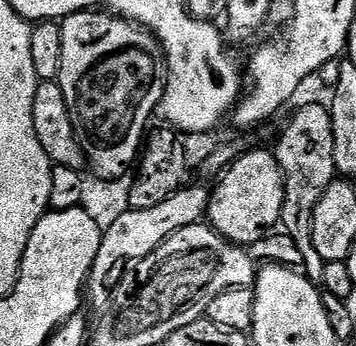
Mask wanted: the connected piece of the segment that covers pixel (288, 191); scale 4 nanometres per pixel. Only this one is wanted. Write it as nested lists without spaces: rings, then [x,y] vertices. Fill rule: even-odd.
[[[304,104],[288,120],[280,141],[274,147],[276,161],[280,163],[280,169],[284,175],[284,205],[280,215],[280,224],[286,235],[298,246],[298,254],[302,254],[302,272],[311,281],[319,282],[324,273],[325,260],[318,249],[314,247],[314,210],[318,202],[322,202],[322,194],[337,179],[336,163],[334,162],[334,126],[332,125],[332,114],[327,107],[320,104]]]

